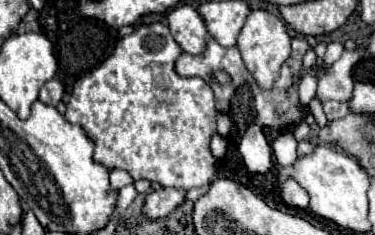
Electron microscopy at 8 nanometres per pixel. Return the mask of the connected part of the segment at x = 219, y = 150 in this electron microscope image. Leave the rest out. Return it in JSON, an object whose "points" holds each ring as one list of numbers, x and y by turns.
{"points":[[219,134,217,136,213,136,213,140,211,140,211,154,215,156,217,161,221,160,227,151,227,139,221,138]]}

